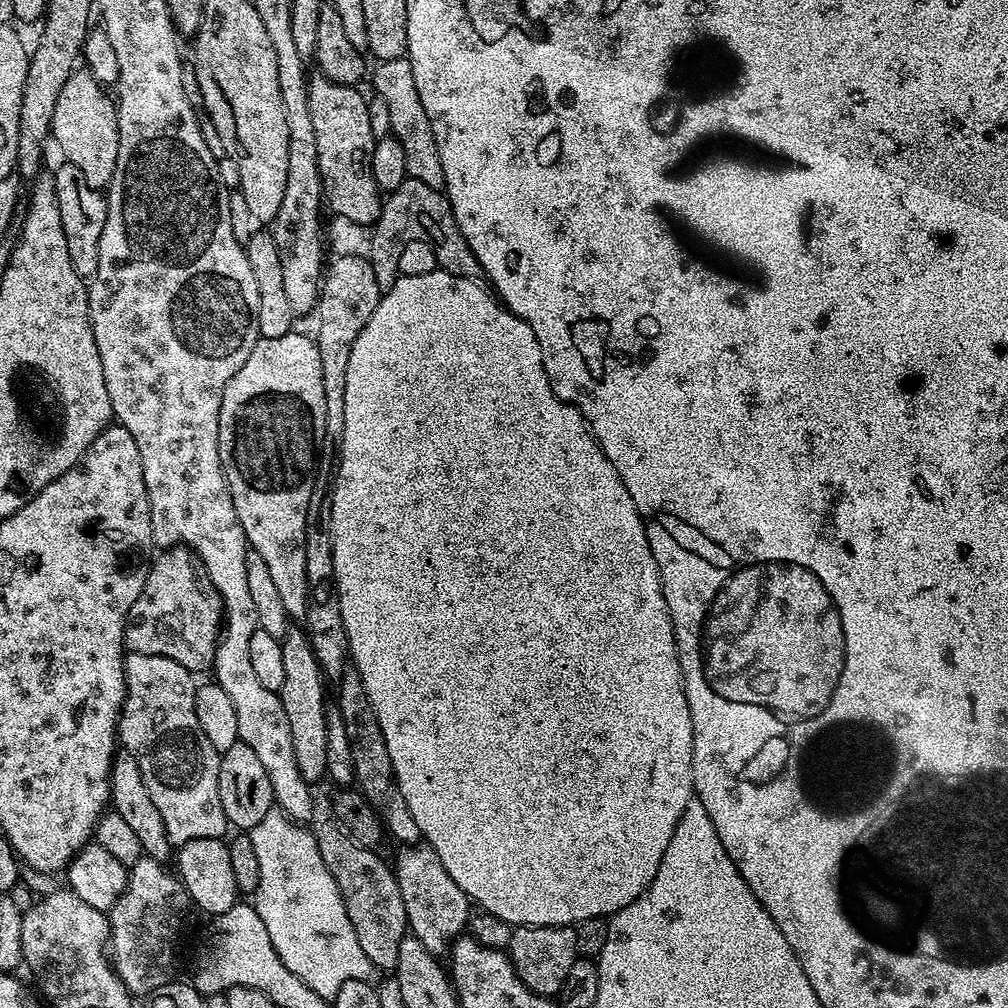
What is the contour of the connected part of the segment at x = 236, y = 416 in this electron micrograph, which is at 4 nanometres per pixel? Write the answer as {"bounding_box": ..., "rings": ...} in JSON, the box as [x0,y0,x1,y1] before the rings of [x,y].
{"bounding_box":[218,330,328,622],"rings":[[[293,330],[282,334],[282,338],[266,338],[261,336],[257,340],[254,350],[250,350],[250,358],[242,362],[242,370],[226,382],[222,394],[222,406],[218,410],[218,458],[224,471],[224,477],[230,490],[230,498],[234,502],[234,514],[238,514],[238,522],[248,539],[251,551],[256,552],[266,562],[274,586],[286,606],[286,614],[296,622],[304,622],[308,619],[308,583],[306,582],[306,526],[308,525],[308,507],[310,506],[310,494],[314,490],[318,479],[316,463],[320,460],[320,447],[328,436],[326,430],[326,389],[322,386],[322,358],[320,347],[311,335],[303,336],[299,330]]]}

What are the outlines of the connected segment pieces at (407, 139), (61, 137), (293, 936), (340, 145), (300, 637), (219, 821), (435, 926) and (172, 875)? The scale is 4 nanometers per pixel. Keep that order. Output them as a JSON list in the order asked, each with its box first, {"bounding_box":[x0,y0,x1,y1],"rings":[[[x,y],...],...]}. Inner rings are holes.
[{"bounding_box":[372,58,444,189],"rings":[[[394,58],[382,60],[375,65],[376,73],[372,76],[372,84],[375,95],[386,102],[390,113],[391,135],[398,142],[402,142],[402,151],[406,154],[406,170],[411,179],[418,182],[426,182],[426,186],[434,186],[443,189],[444,175],[442,174],[442,158],[438,158],[438,142],[434,142],[434,130],[430,130],[430,118],[426,118],[426,109],[422,107],[422,98],[418,98],[418,86],[414,86],[414,70],[412,64],[406,58]]]},{"bounding_box":[51,70,118,189],"rings":[[[77,70],[66,78],[66,86],[62,86],[62,94],[58,94],[58,102],[54,102],[54,118],[52,119],[51,139],[56,140],[63,159],[67,163],[78,166],[82,170],[82,178],[90,182],[92,188],[107,189],[114,178],[114,166],[118,166],[118,118],[116,104],[107,96],[105,85],[100,84],[88,70]]]},{"bounding_box":[250,810,374,1001],"rings":[[[273,810],[250,830],[254,851],[258,853],[258,867],[262,878],[258,878],[258,890],[254,894],[254,906],[258,910],[258,918],[266,925],[266,934],[270,934],[270,942],[274,942],[274,950],[278,950],[278,958],[314,994],[323,1000],[335,1001],[338,990],[345,982],[351,980],[368,980],[374,969],[370,958],[358,946],[358,934],[354,934],[354,926],[350,926],[350,914],[346,914],[346,902],[340,893],[338,882],[326,870],[326,862],[322,862],[322,854],[318,854],[318,842],[315,831],[307,832],[303,823],[292,820],[284,812]]]},{"bounding_box":[308,74,382,226],"rings":[[[316,74],[308,82],[310,118],[314,118],[314,135],[318,142],[318,170],[324,183],[324,200],[337,216],[345,216],[351,222],[371,226],[380,216],[382,193],[372,173],[372,155],[378,137],[370,130],[369,97],[360,93],[359,87],[339,84],[321,74]]]},{"bounding_box":[278,627,329,782],"rings":[[[289,627],[280,645],[283,671],[286,675],[278,695],[282,702],[282,710],[286,710],[286,719],[290,721],[290,739],[294,741],[294,762],[298,762],[298,774],[302,774],[304,780],[315,782],[328,776],[326,726],[329,709],[324,708],[326,677],[314,658],[314,650],[310,646],[307,631],[303,627]]]},{"bounding_box":[118,651,230,846],"rings":[[[129,651],[124,657],[124,677],[126,678],[126,694],[124,704],[120,707],[120,723],[118,725],[118,744],[123,751],[134,754],[134,762],[138,762],[138,770],[142,770],[142,782],[146,782],[146,790],[150,790],[150,798],[154,806],[158,806],[158,814],[162,814],[162,822],[166,822],[166,834],[173,846],[190,842],[194,838],[224,838],[229,835],[230,825],[222,810],[222,798],[218,794],[218,766],[221,753],[210,746],[206,734],[202,734],[202,726],[198,726],[198,714],[194,714],[194,694],[198,687],[197,677],[186,666],[178,666],[172,658],[162,658],[158,654],[142,654]]]},{"bounding_box":[394,843,470,957],"rings":[[[427,843],[409,844],[399,849],[394,860],[398,890],[402,890],[402,902],[406,906],[408,931],[430,950],[430,954],[443,957],[452,947],[452,941],[468,927],[470,901],[468,895],[446,874],[442,858]]]},{"bounding_box":[106,855,190,994],"rings":[[[143,855],[138,863],[131,865],[126,890],[106,913],[112,966],[129,992],[151,994],[173,979],[172,967],[176,964],[176,947],[180,944],[180,935],[183,934],[184,923],[188,920],[188,908],[190,909],[190,901],[186,886],[167,863]]]}]

